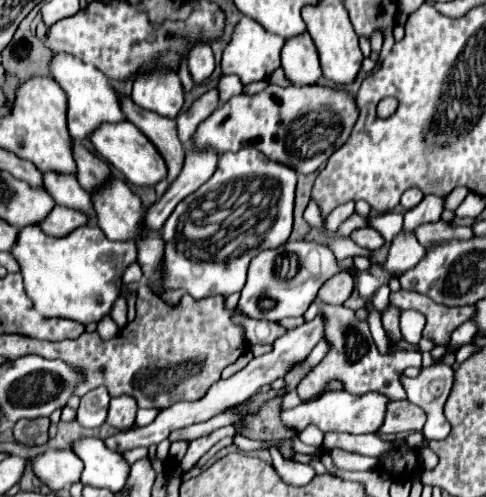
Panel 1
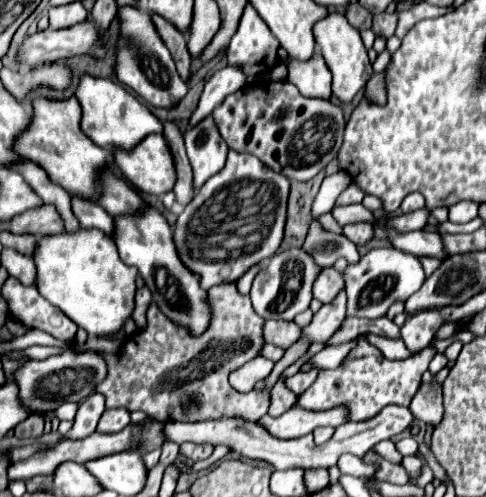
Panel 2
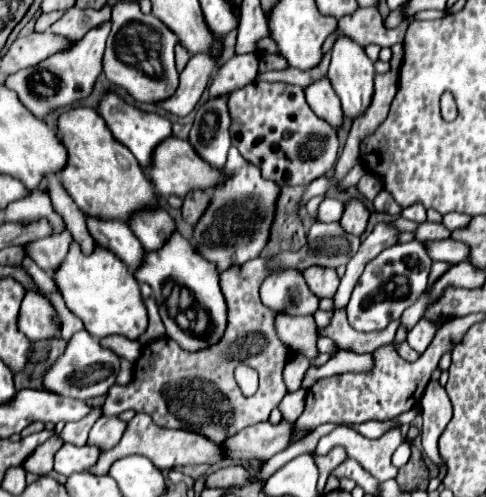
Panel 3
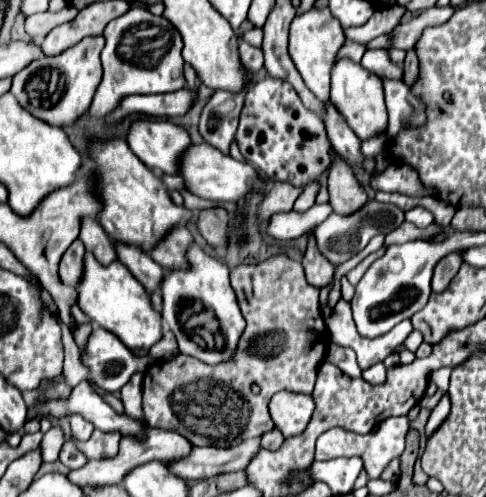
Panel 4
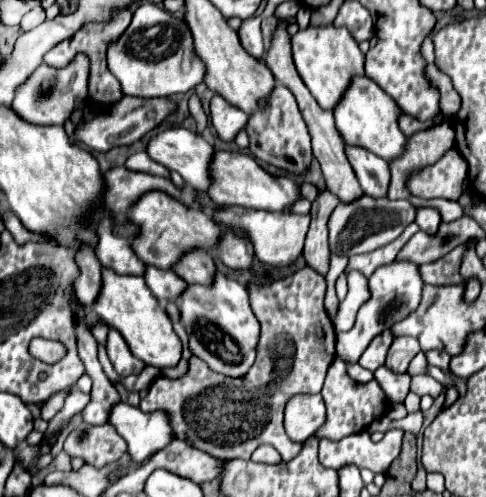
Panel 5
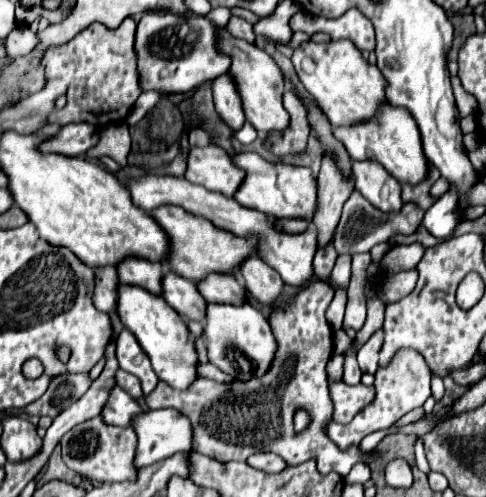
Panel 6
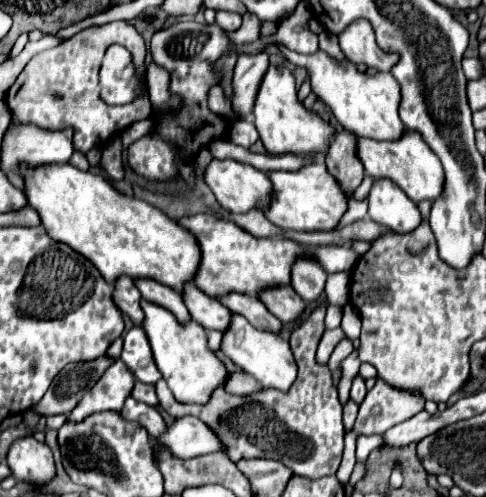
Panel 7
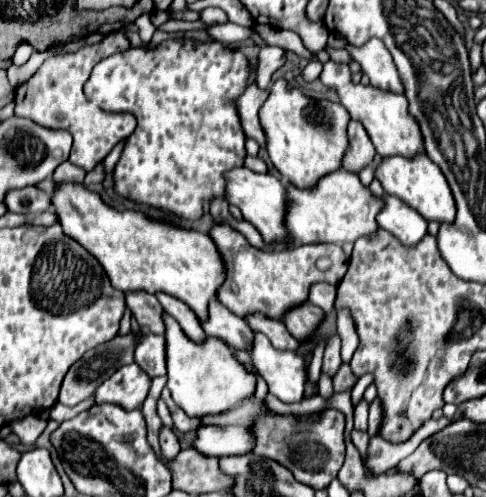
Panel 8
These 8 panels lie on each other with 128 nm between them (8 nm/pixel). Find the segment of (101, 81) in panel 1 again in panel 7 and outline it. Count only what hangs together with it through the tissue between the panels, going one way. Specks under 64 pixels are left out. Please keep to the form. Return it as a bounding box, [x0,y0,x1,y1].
[204,160,272,214]

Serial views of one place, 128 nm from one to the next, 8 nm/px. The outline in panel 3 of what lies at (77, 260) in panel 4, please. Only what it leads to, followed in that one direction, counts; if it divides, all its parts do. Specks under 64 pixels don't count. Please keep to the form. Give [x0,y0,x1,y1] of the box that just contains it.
[24,232,74,274]

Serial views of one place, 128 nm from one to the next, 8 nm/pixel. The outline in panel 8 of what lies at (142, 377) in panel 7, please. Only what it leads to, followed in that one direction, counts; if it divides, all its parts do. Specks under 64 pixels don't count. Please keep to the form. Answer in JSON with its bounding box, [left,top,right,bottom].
[136,334,166,378]

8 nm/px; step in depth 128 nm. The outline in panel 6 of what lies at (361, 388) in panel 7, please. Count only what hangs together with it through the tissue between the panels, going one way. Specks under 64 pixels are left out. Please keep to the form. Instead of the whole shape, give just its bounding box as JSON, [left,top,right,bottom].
[344,346,362,386]

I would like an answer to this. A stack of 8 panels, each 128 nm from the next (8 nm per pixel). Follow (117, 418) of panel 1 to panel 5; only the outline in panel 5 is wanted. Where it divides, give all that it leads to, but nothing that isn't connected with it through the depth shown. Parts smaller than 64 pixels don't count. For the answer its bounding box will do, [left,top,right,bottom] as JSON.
[64,424,126,468]

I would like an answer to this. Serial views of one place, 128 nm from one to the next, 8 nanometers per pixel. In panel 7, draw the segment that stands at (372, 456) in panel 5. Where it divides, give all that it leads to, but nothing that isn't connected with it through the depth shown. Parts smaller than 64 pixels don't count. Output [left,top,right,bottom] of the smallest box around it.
[156,304,344,480]

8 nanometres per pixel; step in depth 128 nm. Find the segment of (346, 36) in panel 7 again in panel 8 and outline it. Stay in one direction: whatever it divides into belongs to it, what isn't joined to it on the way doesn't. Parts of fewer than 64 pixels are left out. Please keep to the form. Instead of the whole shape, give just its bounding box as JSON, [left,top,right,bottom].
[346,40,404,94]

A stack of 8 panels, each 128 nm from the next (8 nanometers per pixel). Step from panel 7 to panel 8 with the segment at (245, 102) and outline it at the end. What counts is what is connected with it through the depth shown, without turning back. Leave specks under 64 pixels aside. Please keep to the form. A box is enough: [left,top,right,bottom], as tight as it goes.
[256,46,286,88]

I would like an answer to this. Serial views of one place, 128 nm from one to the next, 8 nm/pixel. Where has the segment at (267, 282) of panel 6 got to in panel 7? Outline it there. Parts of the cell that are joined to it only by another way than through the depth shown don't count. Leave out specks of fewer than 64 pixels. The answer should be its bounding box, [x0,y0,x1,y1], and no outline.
[260,286,306,324]

